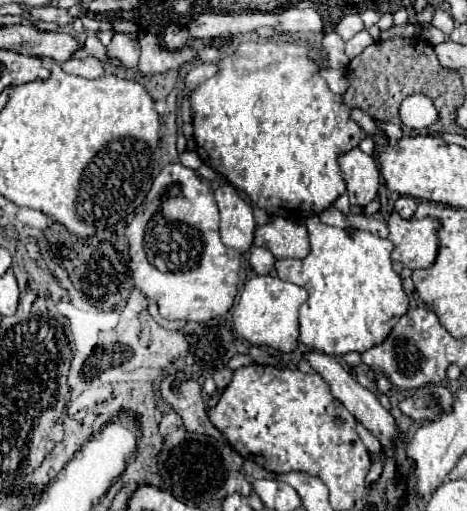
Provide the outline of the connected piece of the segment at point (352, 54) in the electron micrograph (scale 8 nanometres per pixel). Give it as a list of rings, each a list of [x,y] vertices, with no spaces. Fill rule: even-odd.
[[[364,30],[364,32],[358,32],[354,38],[350,38],[350,40],[346,42],[346,46],[344,46],[344,54],[352,60],[352,58],[356,58],[358,54],[362,54],[362,50],[364,50],[368,44],[372,44],[370,34],[368,34],[366,30]]]

